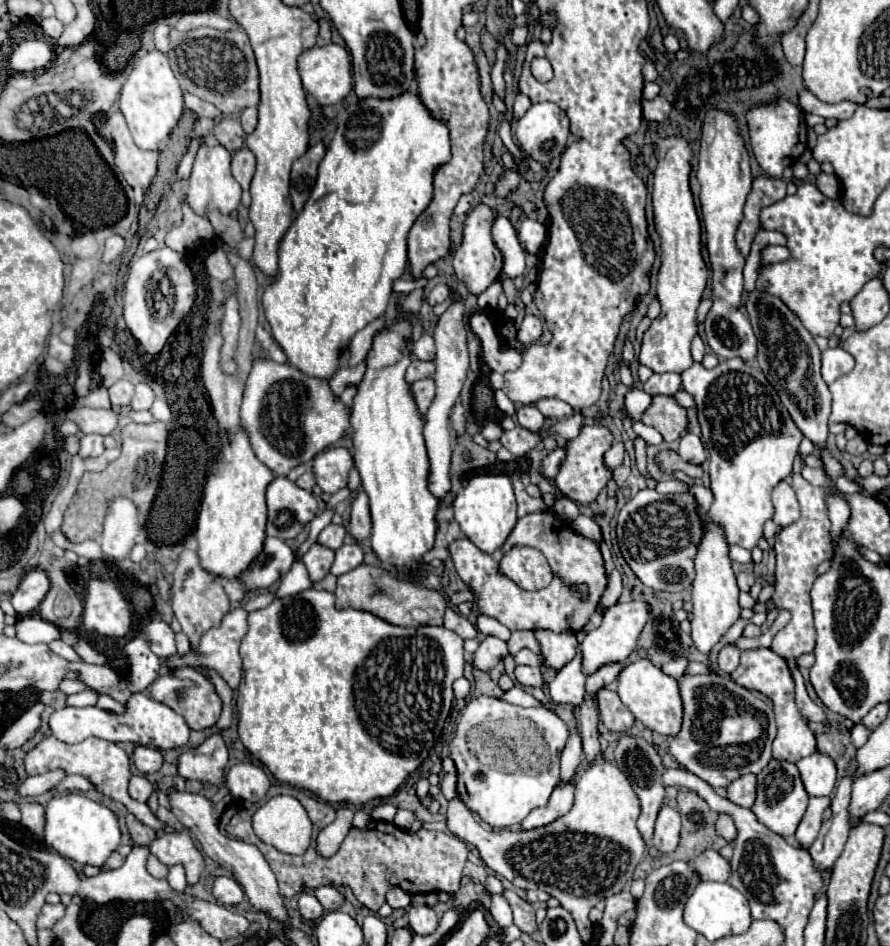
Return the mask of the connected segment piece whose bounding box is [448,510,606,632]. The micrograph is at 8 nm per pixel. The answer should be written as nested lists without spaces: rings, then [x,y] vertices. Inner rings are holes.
[[[552,510],[534,512],[534,514],[526,514],[524,518],[520,518],[506,540],[506,546],[498,548],[492,554],[478,550],[478,546],[474,546],[468,538],[450,542],[448,550],[450,550],[458,576],[476,596],[478,612],[490,618],[496,618],[500,624],[504,624],[510,630],[552,630],[552,632],[574,630],[574,632],[580,632],[590,620],[590,616],[596,612],[598,600],[606,588],[606,570],[604,570],[604,560],[602,560],[598,544],[578,534],[570,526],[570,522],[562,522],[562,518],[558,518],[558,514],[554,514]],[[512,546],[532,546],[544,552],[554,572],[552,584],[538,592],[526,592],[518,588],[512,580],[504,578],[498,572],[498,564]],[[580,584],[588,586],[586,600],[576,590],[576,586]]]

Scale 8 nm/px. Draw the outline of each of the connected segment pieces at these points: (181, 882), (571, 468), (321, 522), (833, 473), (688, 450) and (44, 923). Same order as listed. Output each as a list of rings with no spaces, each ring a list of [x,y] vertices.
[[[172,866],[166,880],[168,880],[172,890],[178,890],[178,892],[186,890],[186,878],[184,878],[184,868],[182,866]]]
[[[584,426],[582,432],[568,442],[566,446],[566,460],[560,466],[556,480],[558,490],[580,504],[592,504],[598,496],[598,492],[606,486],[606,482],[612,478],[612,470],[604,464],[604,452],[612,446],[612,434],[604,426]]]
[[[326,508],[322,514],[316,516],[312,520],[310,523],[310,534],[308,534],[308,538],[306,538],[306,541],[302,542],[302,544],[298,546],[298,550],[296,550],[296,560],[300,560],[300,558],[310,550],[310,546],[316,542],[320,532],[325,526],[331,523],[334,512],[336,512],[334,508]]]
[[[824,454],[822,456],[822,460],[824,460],[824,470],[828,472],[828,476],[834,480],[836,476],[840,476],[840,474],[844,474],[842,472],[842,466],[840,466],[840,462],[838,460],[834,460],[830,454]]]
[[[692,432],[684,434],[680,438],[680,448],[678,448],[678,454],[682,456],[682,460],[690,462],[690,464],[702,464],[706,460],[706,452],[704,452],[704,446],[700,442],[700,438]]]
[[[44,904],[38,916],[38,928],[52,928],[54,926],[54,904]]]

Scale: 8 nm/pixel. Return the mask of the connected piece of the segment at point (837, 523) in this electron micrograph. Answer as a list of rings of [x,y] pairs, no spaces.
[[[830,494],[828,496],[828,512],[830,512],[830,520],[832,520],[832,534],[840,534],[850,518],[848,502],[838,494]]]

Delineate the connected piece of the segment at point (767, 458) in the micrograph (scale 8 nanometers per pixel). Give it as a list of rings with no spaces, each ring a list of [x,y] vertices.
[[[740,358],[722,360],[714,370],[692,364],[682,372],[682,386],[696,400],[702,442],[710,452],[710,490],[714,502],[708,518],[724,530],[728,544],[752,550],[762,538],[764,522],[774,514],[770,492],[792,472],[804,436],[794,426],[766,376]]]

